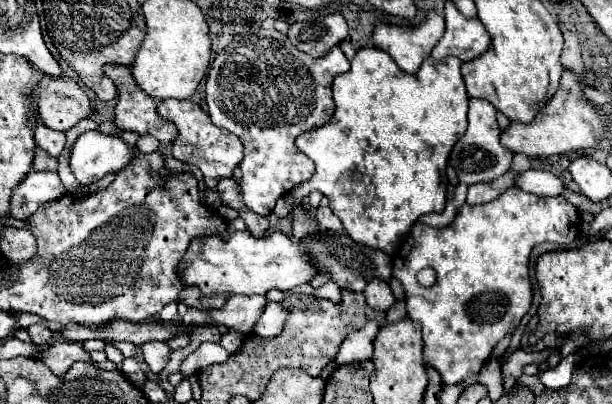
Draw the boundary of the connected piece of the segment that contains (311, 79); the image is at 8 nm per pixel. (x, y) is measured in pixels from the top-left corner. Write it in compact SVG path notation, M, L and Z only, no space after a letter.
M270 28L252 30L252 32L228 32L222 36L210 36L214 62L208 72L208 80L204 86L208 116L214 126L226 128L234 132L244 144L244 158L240 162L242 178L240 178L240 192L244 204L262 216L268 216L278 198L286 196L296 184L306 182L314 174L314 164L308 156L300 154L294 146L296 136L302 132L314 130L316 126L324 126L334 114L334 100L332 100L332 80L350 70L350 62L342 54L342 50L332 48L322 58L312 58L300 52L296 46L290 44L287 35Z

